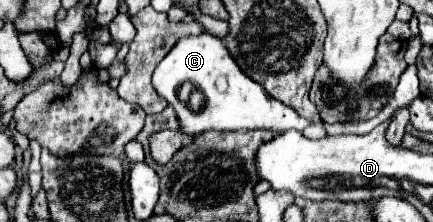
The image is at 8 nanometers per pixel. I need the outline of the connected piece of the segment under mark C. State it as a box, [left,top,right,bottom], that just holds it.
[153,32,309,134]

